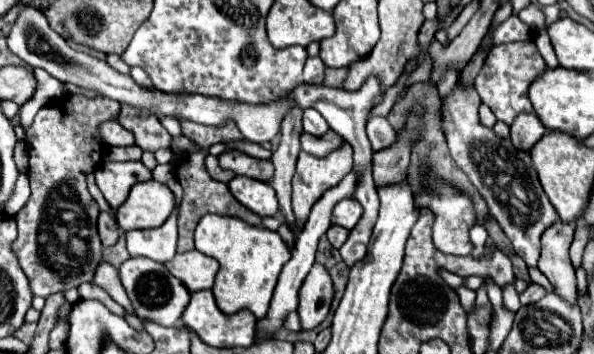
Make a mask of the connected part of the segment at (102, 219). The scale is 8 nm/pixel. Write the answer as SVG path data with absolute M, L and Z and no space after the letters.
M107 212L99 214L99 218L97 218L97 232L101 236L103 246L113 246L117 242L117 238L119 238L119 228L117 228L115 220Z

